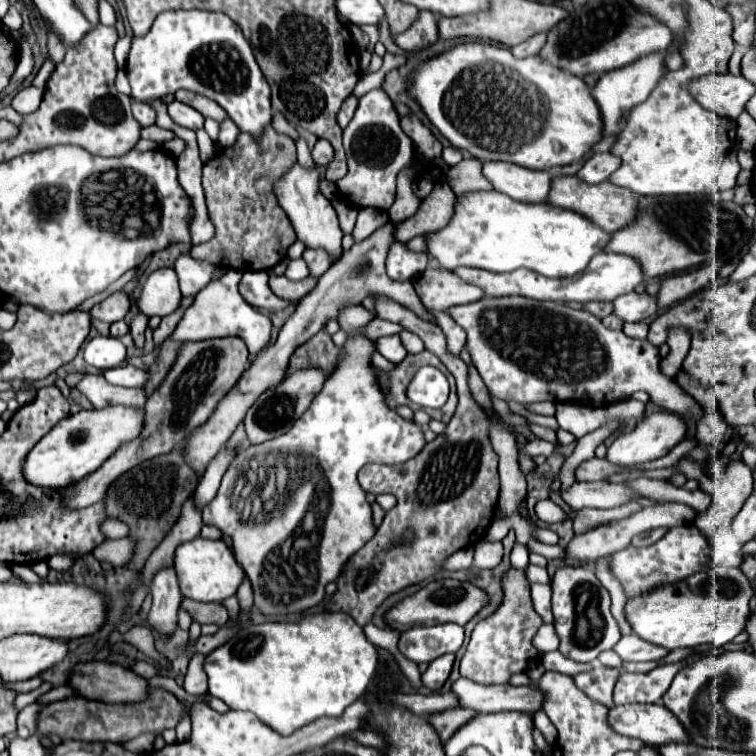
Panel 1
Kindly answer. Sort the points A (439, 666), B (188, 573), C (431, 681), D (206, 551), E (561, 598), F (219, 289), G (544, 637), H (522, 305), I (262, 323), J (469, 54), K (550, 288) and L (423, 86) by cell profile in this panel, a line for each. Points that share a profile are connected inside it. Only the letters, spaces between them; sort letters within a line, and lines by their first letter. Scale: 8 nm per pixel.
A C
B D
E
F I
G
H
J L
K

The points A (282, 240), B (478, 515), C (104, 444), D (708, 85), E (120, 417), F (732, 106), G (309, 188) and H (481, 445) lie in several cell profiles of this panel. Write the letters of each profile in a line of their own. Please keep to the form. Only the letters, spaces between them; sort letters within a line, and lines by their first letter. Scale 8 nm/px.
A
B H
C E
D F
G

